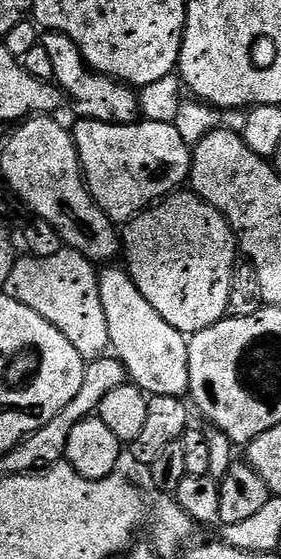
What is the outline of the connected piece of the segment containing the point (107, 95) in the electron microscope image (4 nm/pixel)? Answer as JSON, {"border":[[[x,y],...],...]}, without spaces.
{"border":[[[46,32],[39,44],[47,47],[55,71],[53,81],[66,98],[73,100],[77,117],[90,121],[110,121],[113,125],[131,125],[141,117],[141,99],[136,88],[114,81],[101,73],[95,73],[86,66],[79,47],[67,35]]]}

